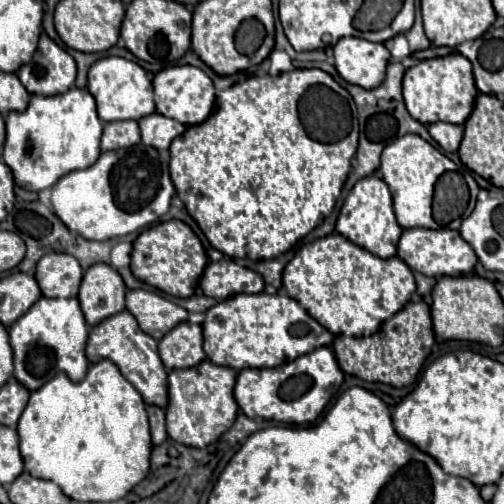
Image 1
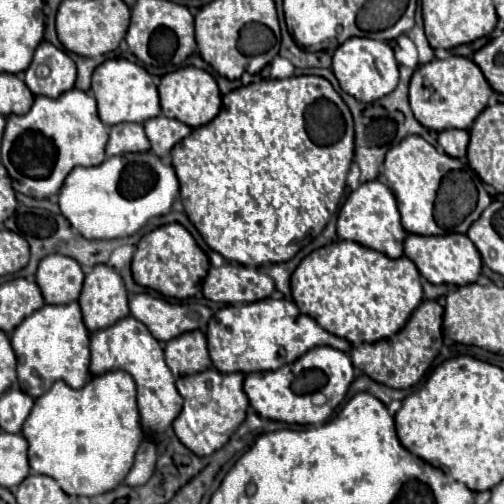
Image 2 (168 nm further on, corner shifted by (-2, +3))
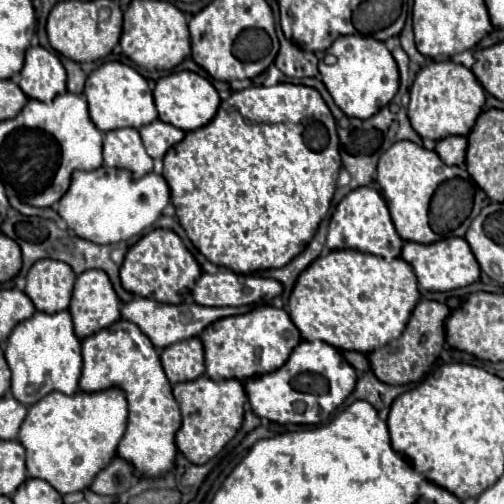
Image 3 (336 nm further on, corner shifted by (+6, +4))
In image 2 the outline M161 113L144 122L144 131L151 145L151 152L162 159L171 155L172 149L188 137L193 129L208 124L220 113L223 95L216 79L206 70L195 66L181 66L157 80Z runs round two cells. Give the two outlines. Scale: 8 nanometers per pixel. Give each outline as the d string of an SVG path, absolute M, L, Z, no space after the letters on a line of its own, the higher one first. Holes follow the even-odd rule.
M181 66L157 80L161 114L178 120L192 129L208 124L220 113L223 95L220 94L216 79L206 70L195 66Z
M164 114L144 122L144 131L151 145L151 152L162 159L171 155L172 149L193 131L178 120L167 118Z

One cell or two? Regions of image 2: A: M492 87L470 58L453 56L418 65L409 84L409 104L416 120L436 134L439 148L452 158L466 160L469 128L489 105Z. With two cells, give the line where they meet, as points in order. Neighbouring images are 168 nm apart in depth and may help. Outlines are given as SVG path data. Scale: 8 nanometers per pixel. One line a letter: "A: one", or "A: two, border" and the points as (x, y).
A: two, border (468, 130), (450, 128), (443, 129), (436, 134)

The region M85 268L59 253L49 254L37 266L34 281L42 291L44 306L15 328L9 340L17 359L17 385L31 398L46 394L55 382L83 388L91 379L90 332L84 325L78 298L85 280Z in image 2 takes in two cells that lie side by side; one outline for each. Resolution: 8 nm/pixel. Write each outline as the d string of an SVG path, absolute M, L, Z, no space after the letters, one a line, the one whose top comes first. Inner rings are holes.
M54 253L39 263L34 281L42 291L45 304L70 304L78 301L85 273L76 260Z
M78 301L70 304L44 304L9 335L17 359L17 385L31 398L46 394L55 382L65 382L70 388L83 388L91 379L89 365L90 332L84 325Z

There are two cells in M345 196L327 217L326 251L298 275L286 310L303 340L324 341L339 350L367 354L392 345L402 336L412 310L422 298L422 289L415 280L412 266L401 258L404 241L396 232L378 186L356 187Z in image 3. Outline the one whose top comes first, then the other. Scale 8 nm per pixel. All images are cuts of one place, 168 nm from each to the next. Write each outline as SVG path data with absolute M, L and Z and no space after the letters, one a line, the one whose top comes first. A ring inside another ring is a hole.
M374 184L356 187L345 196L327 217L329 225L327 225L326 250L357 249L362 253L378 255L389 261L401 257L404 241L396 232L386 200L382 197L378 186Z
M357 249L326 250L312 261L296 278L288 304L287 313L300 330L305 341L324 341L339 350L371 353L381 346L392 345L406 328L415 305L422 298L422 289L415 280L414 270L401 257L384 260L378 255L362 253Z

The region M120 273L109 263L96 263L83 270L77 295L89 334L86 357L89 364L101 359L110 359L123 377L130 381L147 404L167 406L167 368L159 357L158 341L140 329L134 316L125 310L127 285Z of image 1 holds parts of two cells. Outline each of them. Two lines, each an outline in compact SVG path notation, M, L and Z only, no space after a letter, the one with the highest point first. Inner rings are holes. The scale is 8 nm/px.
M96 263L83 270L77 295L87 326L125 310L127 285L109 263Z
M127 310L120 311L89 328L86 357L89 364L110 359L123 377L130 381L147 404L167 406L167 368L159 357L158 341L140 329L134 316Z

